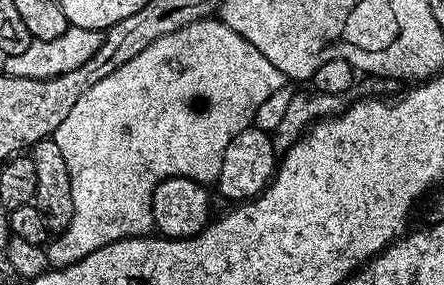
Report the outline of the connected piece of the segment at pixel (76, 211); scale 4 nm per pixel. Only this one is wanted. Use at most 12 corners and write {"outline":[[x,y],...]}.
{"outline":[[220,19],[87,87],[51,138],[71,223],[50,266],[155,229],[216,182],[286,83]]}

